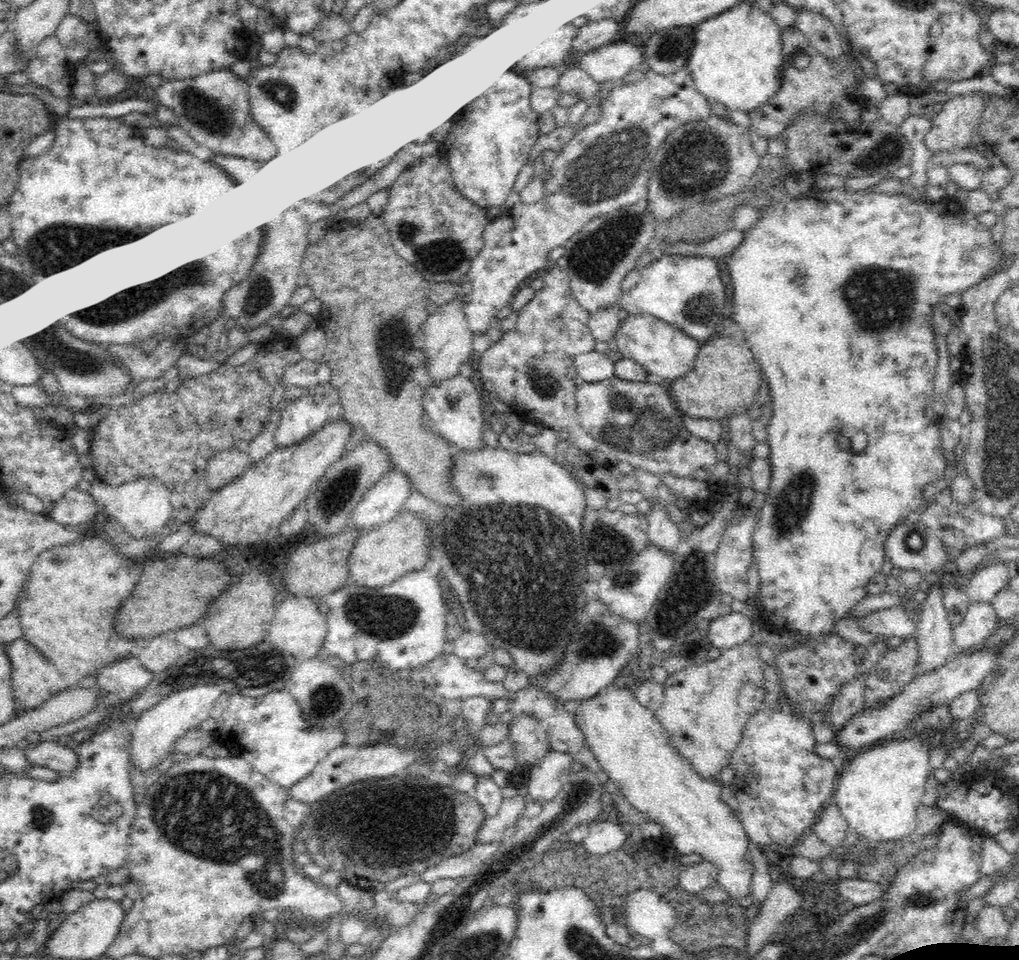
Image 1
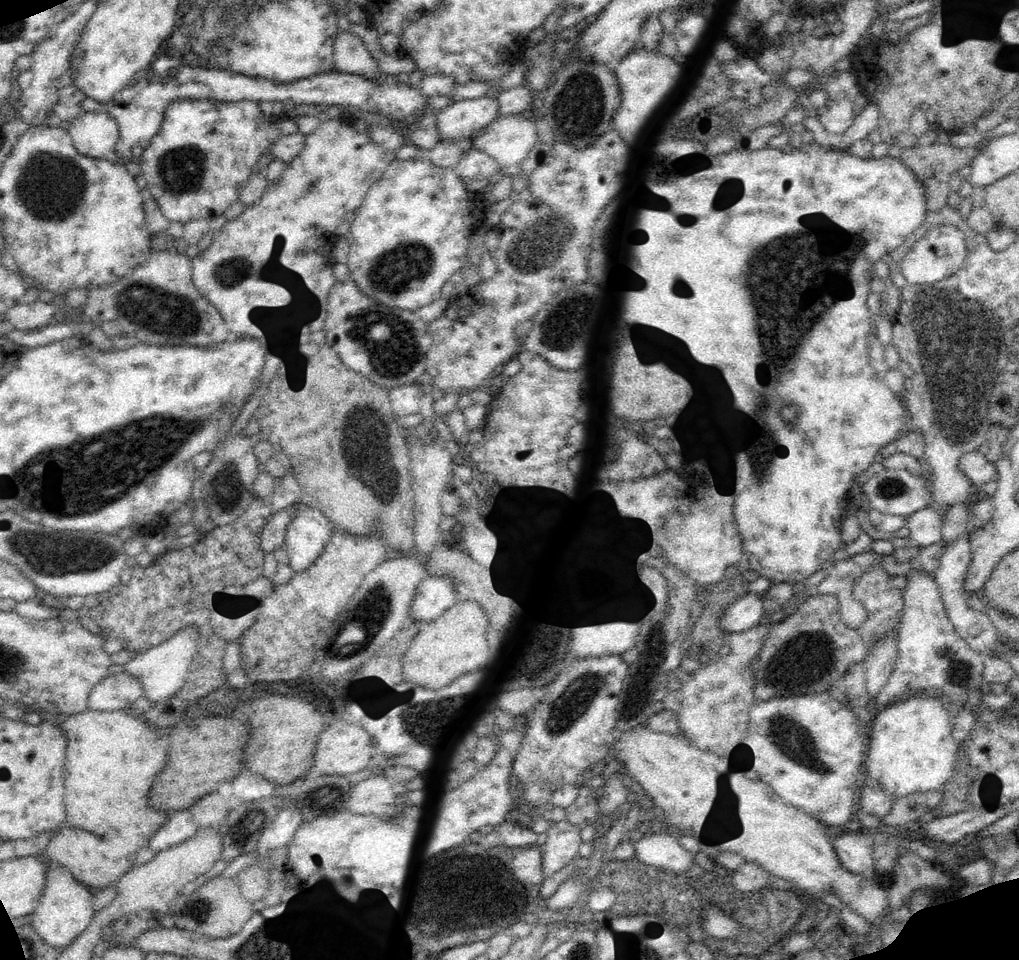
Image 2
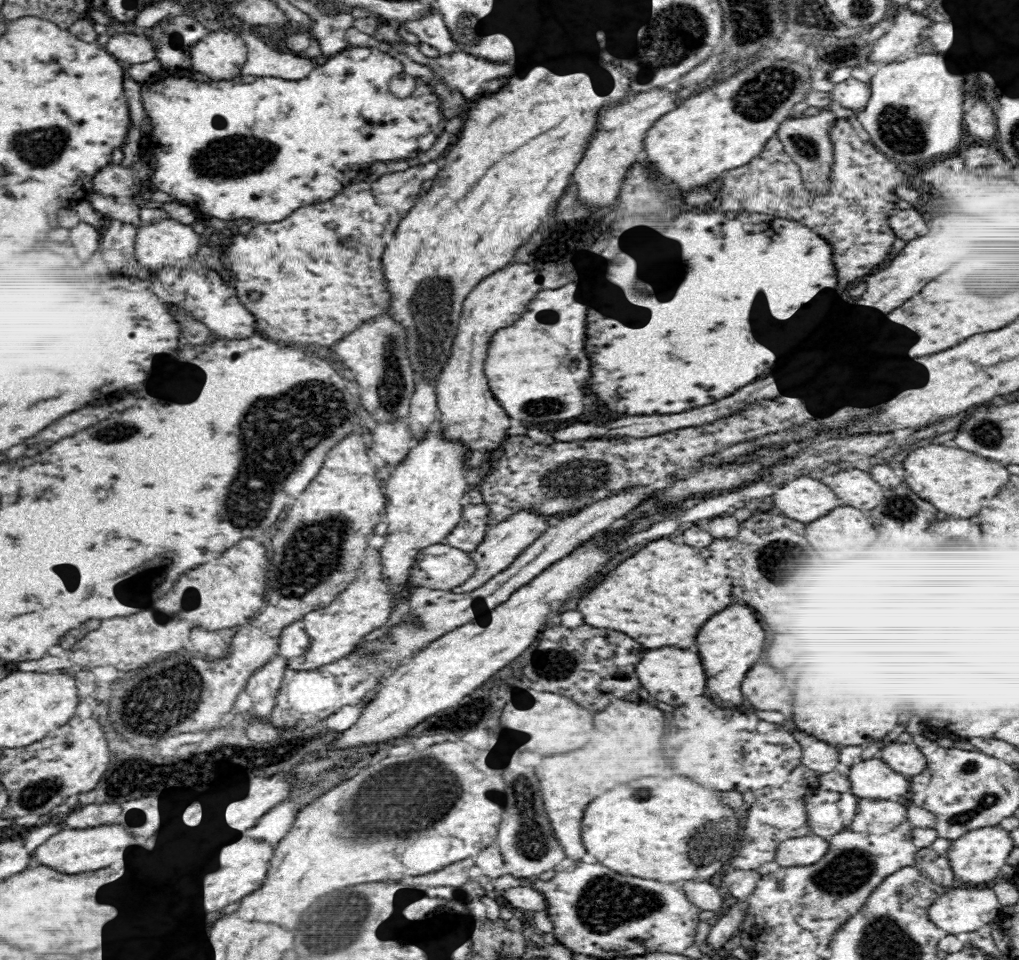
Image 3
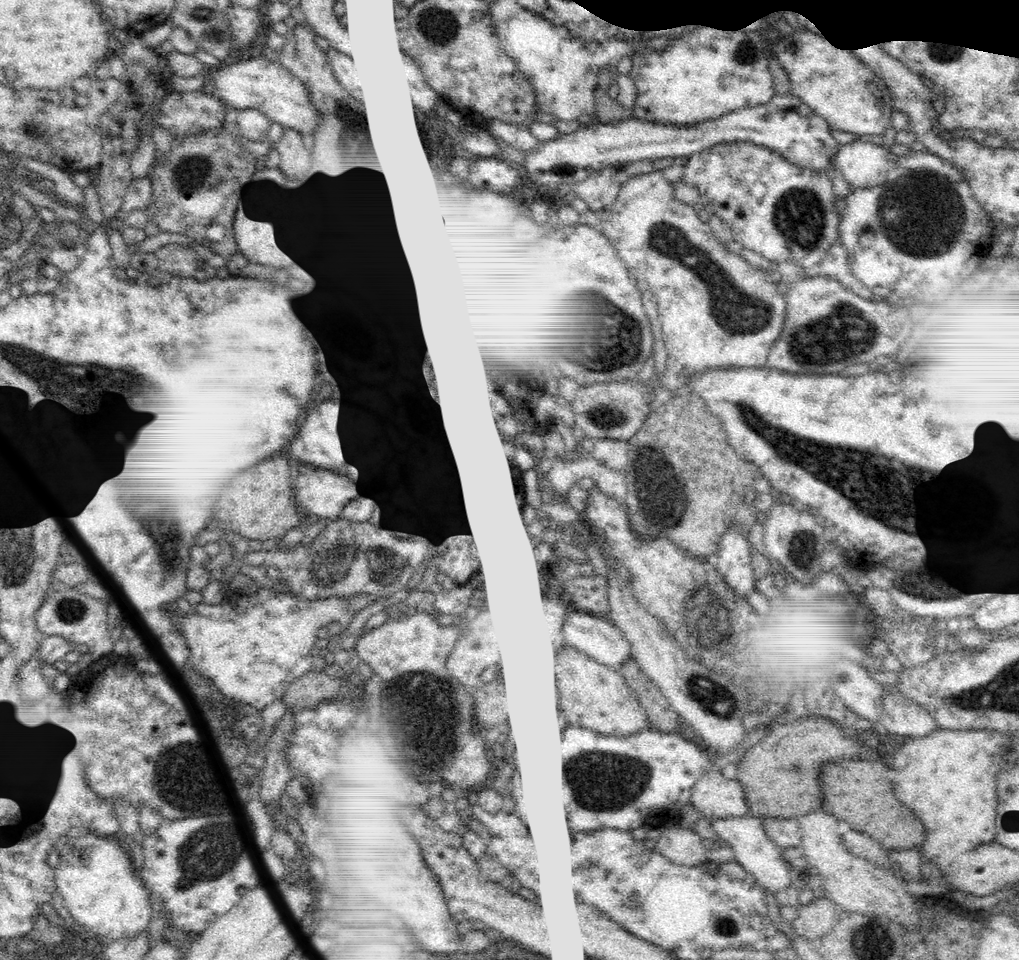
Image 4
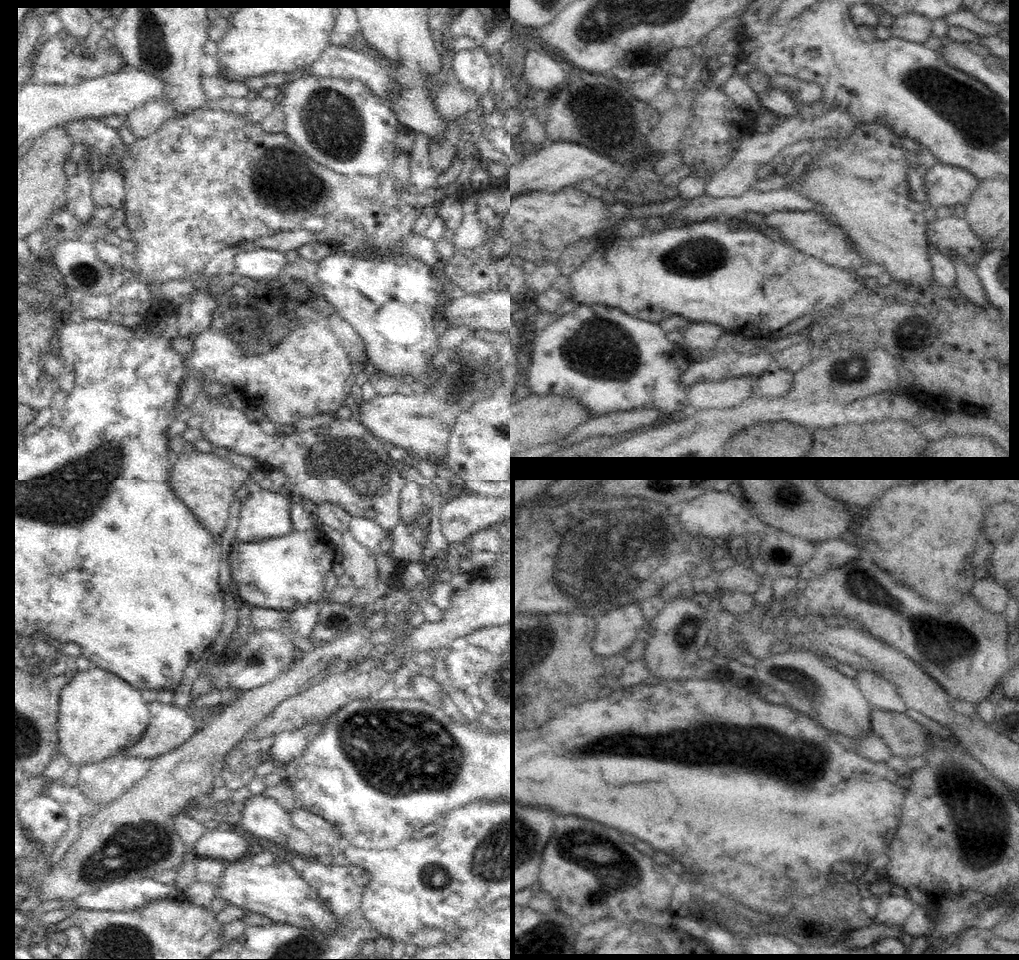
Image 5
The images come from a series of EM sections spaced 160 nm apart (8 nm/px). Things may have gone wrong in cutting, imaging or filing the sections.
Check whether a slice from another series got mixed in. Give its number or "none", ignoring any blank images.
3

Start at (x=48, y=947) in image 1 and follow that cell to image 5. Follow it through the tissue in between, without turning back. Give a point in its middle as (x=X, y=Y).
(x=945, y=186)

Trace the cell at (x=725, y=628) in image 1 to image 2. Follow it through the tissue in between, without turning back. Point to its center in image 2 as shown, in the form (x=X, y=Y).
(x=746, y=613)

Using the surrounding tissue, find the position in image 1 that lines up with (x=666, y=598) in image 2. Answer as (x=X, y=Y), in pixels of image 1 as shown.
(x=678, y=583)

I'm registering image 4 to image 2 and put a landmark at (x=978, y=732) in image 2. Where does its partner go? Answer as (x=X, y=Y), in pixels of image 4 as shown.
(x=28, y=866)

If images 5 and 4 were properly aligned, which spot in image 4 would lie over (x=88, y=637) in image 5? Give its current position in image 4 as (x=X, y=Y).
(x=216, y=298)

